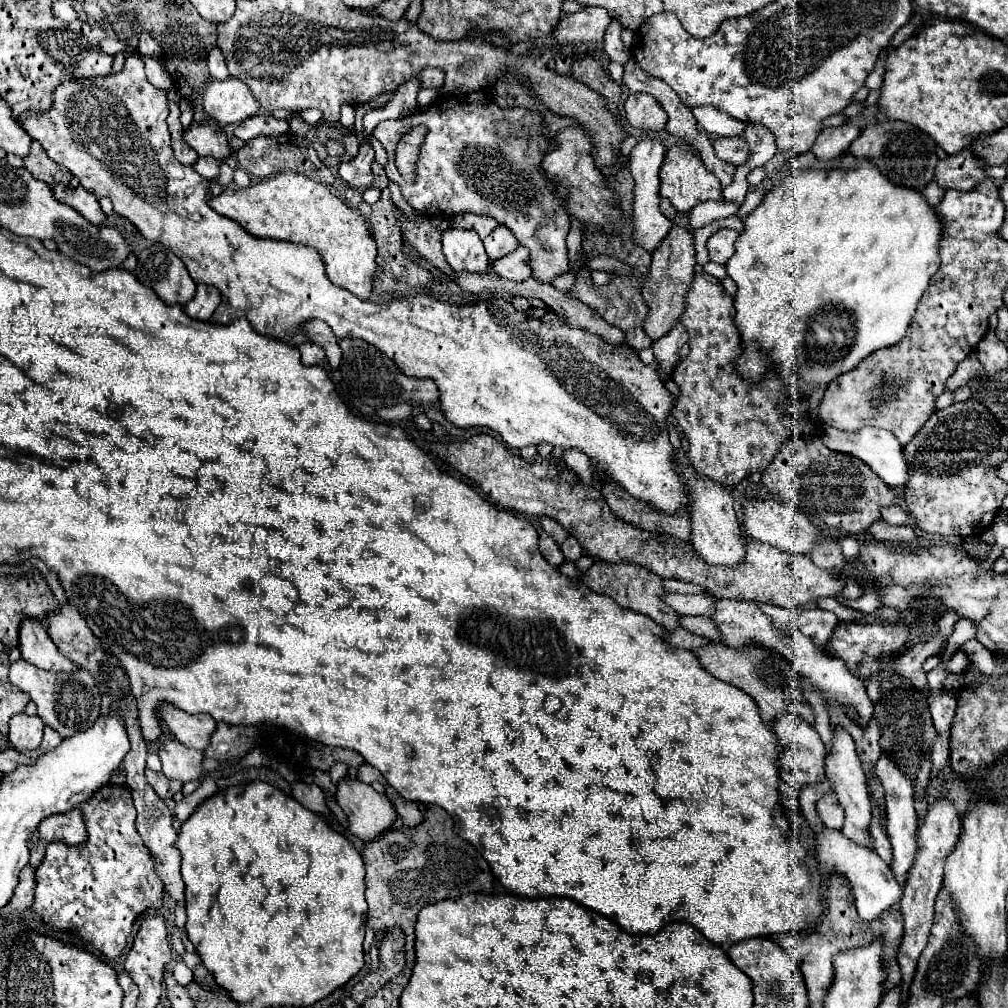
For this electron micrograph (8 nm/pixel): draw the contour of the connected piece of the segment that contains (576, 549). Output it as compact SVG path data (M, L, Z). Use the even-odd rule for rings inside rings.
M569 537L563 545L561 545L561 551L563 551L563 555L565 555L565 559L571 559L571 561L577 561L581 555L583 555L583 549L581 549L581 545L573 539L573 537Z

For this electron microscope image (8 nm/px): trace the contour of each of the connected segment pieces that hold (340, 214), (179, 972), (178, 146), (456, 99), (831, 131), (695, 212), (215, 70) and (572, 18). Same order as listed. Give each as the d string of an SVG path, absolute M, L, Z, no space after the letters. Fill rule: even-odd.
M279 173L247 189L225 189L219 197L213 197L209 205L227 219L237 221L247 233L263 239L281 239L315 247L327 267L327 277L333 285L347 289L359 299L371 297L373 277L377 271L375 255L377 247L369 235L363 215L345 205L333 195L333 191L319 181L297 173Z
M179 959L175 965L173 965L173 977L179 985L187 985L191 979L193 979L193 971L187 969L187 965Z
M177 129L177 131L171 131L171 147L173 147L173 151L175 151L175 157L177 157L177 161L179 163L183 163L183 165L193 165L195 161L197 161L197 153L183 141L183 133L181 133L181 129Z
M471 91L459 95L443 95L443 99L433 101L429 107L415 111L409 117L401 117L397 121L381 121L377 129L373 129L373 137L385 147L389 161L385 165L385 173L389 181L397 183L403 199L421 215L425 217L451 217L457 213L475 213L493 217L499 225L505 225L517 241L531 251L531 271L537 281L551 283L557 275L569 271L567 259L567 245L565 237L569 233L569 215L565 211L565 197L557 193L557 185L547 179L541 171L543 155L551 149L551 143L543 137L543 113L527 107L509 107L501 109L497 103L491 101L489 93L485 91ZM507 121L511 131L499 133L495 123ZM411 125L427 125L429 133L421 147L419 163L417 163L417 177L415 183L405 183L395 167L395 147L403 133L411 129Z
M845 123L845 125L839 125L839 127L829 127L829 129L823 129L813 145L813 153L817 159L821 161L831 161L831 159L837 159L839 155L843 155L849 145L857 139L857 133L861 133L859 127L851 125L851 123Z
M707 201L707 203L699 203L689 211L689 227L691 229L699 229L705 227L717 219L725 219L729 215L737 213L737 203L731 201Z
M213 47L211 53L209 53L209 71L211 71L211 77L217 79L217 81L225 81L229 77L229 71L227 71L227 65L225 65L225 59L219 51L219 47Z
M585 7L583 11L565 15L553 31L553 45L579 45L579 43L603 43L605 29L611 17L605 9Z

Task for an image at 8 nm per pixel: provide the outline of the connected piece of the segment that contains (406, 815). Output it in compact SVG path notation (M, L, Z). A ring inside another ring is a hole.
M387 785L387 797L393 801L393 805L395 805L399 817L403 819L403 823L405 823L407 827L419 825L419 823L423 821L423 817L425 817L425 805L403 799L403 797L401 797L393 787L389 787L389 785Z

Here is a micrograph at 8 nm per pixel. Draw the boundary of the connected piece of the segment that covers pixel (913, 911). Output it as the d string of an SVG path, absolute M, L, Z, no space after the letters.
M935 799L929 805L927 815L917 819L917 861L913 863L913 869L909 869L909 877L903 885L903 897L901 897L901 913L903 913L903 921L905 921L905 931L903 931L903 939L901 939L901 947L899 947L903 993L909 991L911 979L915 975L917 959L927 945L929 929L933 925L933 907L935 907L935 899L937 899L937 893L939 893L941 881L943 881L945 857L955 847L959 831L961 831L961 819L957 815L955 807L947 799Z

